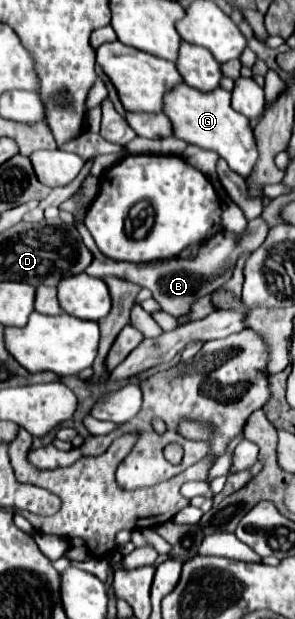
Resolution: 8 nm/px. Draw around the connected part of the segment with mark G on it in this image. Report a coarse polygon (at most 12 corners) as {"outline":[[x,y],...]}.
{"outline":[[187,84],[163,96],[177,138],[249,176],[259,156],[231,94]]}

